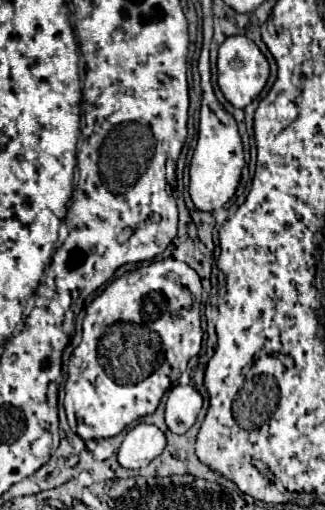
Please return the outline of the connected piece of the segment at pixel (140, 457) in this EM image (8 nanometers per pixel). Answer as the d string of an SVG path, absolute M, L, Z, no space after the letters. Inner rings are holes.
M137 424L131 428L119 448L119 462L129 470L139 470L157 458L167 446L165 432L155 424Z

